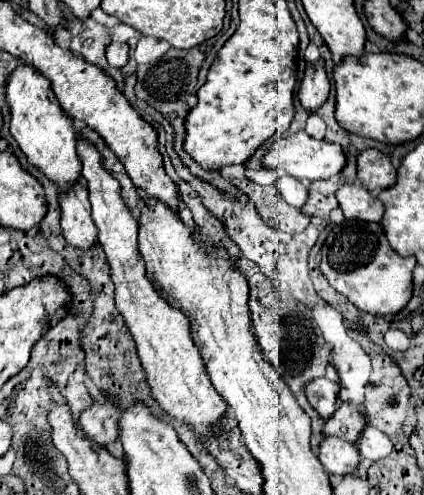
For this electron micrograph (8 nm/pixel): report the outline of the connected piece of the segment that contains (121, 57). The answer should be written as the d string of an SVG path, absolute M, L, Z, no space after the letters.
M112 42L112 44L108 46L106 56L108 56L108 62L110 62L114 68L126 66L126 62L128 62L128 44Z

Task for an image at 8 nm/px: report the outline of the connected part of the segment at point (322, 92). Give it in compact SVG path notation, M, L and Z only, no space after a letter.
M320 58L316 64L308 64L302 84L298 88L298 98L308 112L316 112L320 104L324 104L324 100L328 98L328 92L330 82L324 70L324 60Z

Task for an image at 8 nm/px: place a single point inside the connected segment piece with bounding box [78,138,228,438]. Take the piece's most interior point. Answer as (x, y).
(176, 374)

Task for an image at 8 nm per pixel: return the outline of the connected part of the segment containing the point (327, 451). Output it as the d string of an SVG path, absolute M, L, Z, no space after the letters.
M328 438L320 444L320 464L326 472L346 476L356 470L360 462L358 450L354 444L340 440L340 438Z

